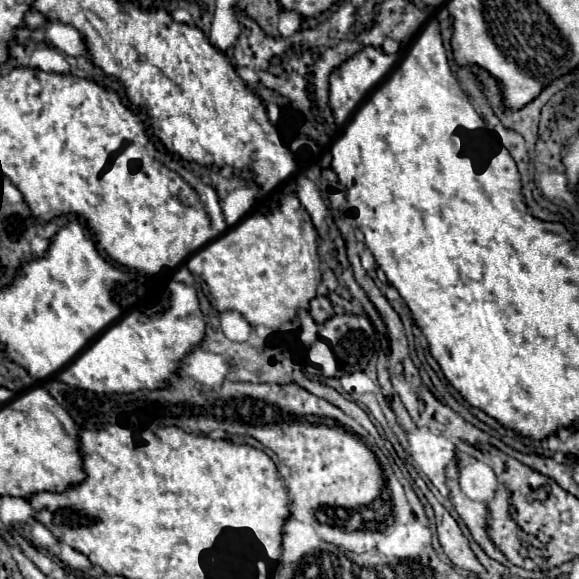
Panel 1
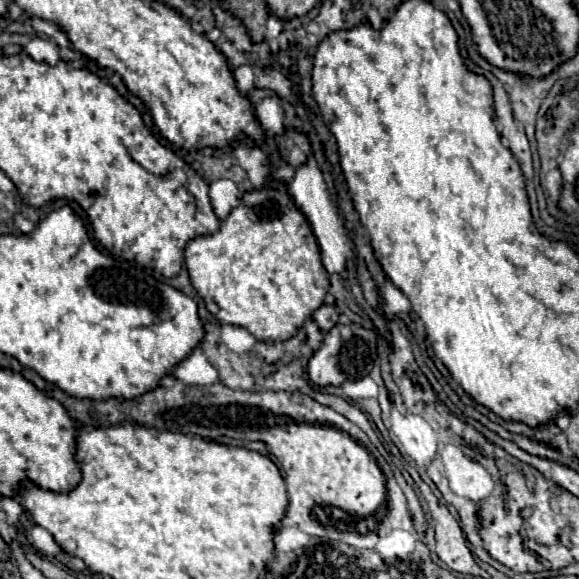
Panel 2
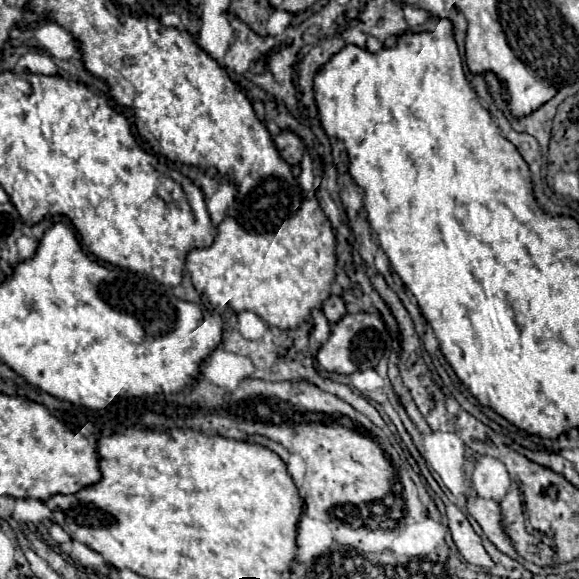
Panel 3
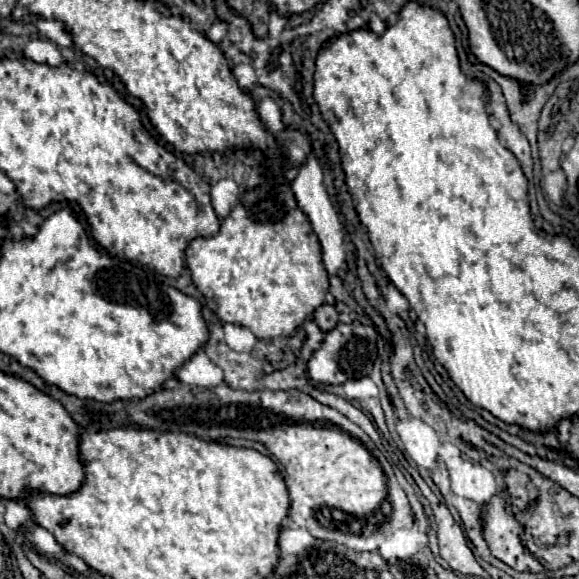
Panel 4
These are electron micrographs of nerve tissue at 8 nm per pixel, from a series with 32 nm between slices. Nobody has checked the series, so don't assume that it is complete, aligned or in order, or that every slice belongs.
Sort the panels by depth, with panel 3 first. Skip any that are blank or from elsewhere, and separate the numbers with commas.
3, 1, 4, 2

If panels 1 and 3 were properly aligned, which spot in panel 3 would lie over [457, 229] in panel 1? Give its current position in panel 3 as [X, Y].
[470, 229]

